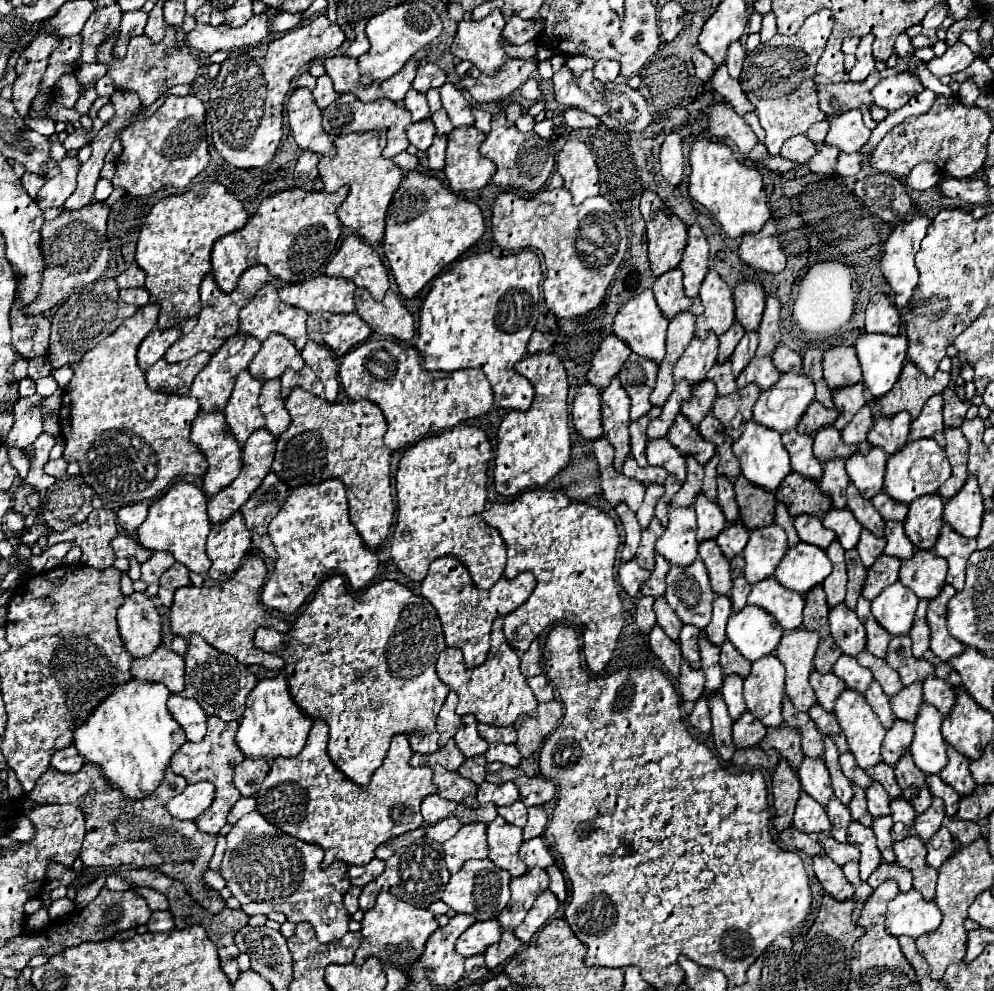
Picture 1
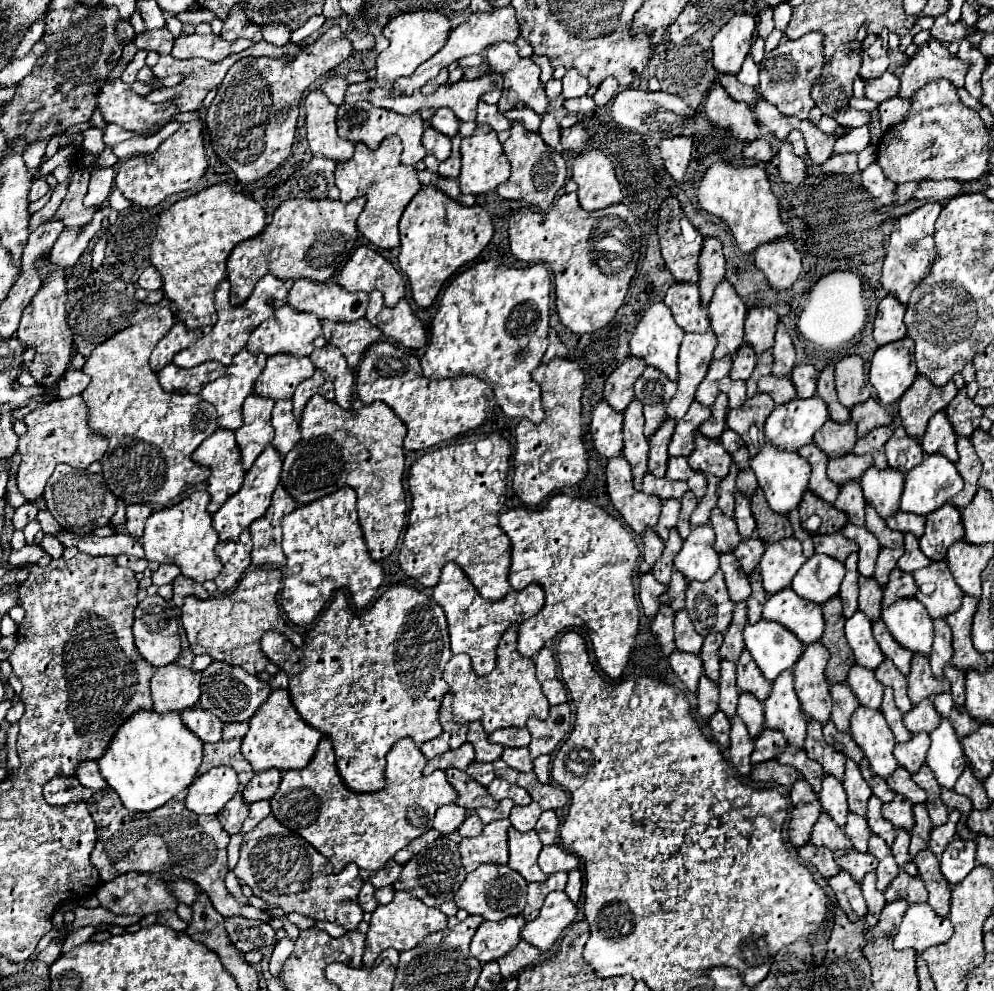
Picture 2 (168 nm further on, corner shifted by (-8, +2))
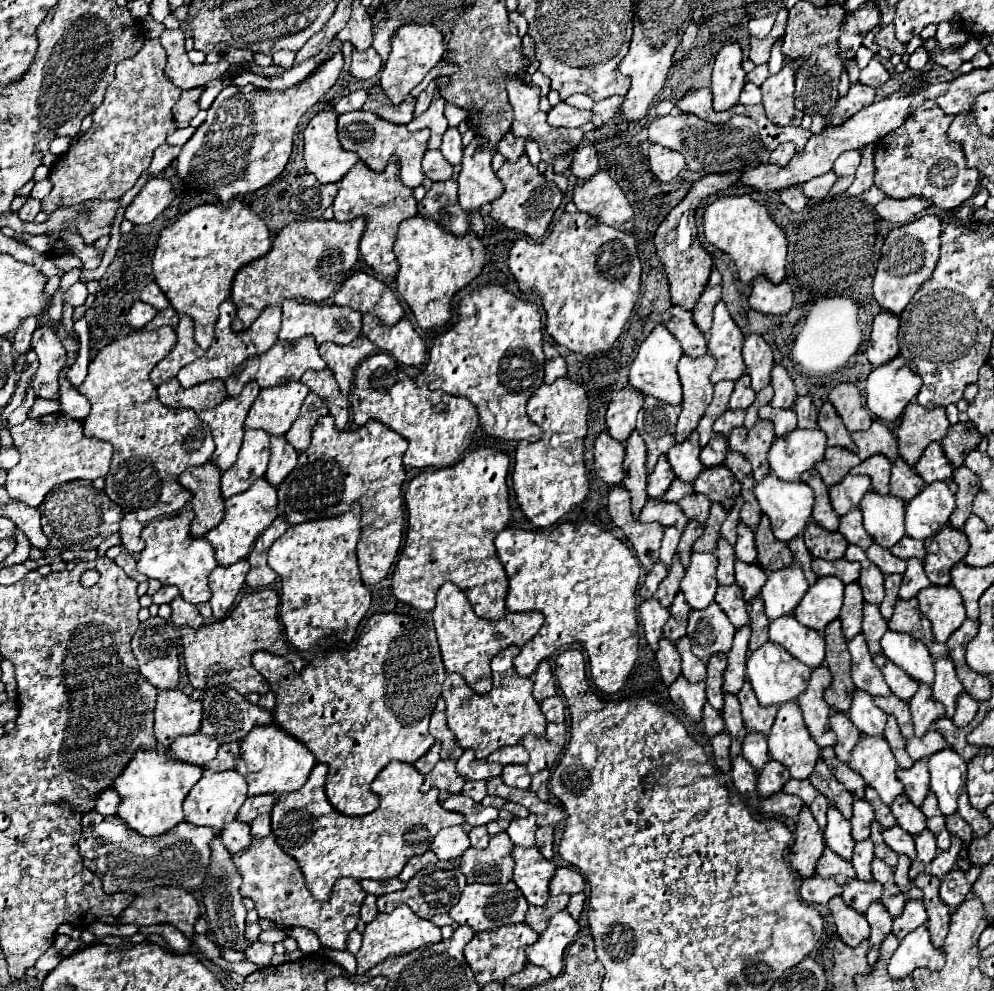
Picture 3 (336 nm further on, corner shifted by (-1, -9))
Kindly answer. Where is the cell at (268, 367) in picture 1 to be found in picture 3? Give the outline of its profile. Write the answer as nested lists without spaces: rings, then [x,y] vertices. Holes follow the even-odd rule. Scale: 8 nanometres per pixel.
[[[300,381],[262,389],[244,421],[244,427],[262,429],[268,435],[286,435],[288,427],[296,421],[296,415],[300,415],[306,395],[308,387]]]

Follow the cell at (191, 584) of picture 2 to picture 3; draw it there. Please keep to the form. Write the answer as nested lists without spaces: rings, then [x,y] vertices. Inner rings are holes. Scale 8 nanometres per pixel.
[[[176,597],[170,603],[170,607],[172,607],[172,623],[176,627],[186,627],[188,625],[192,629],[200,629],[200,625],[204,625],[204,617],[200,615],[200,611],[192,603],[184,601],[182,597]]]

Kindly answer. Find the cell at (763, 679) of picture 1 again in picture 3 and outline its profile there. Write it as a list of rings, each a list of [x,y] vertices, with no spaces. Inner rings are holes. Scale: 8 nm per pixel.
[[[796,701],[784,703],[778,709],[776,723],[768,733],[768,749],[774,761],[788,767],[790,777],[808,779],[814,773],[814,765],[820,759],[820,747],[808,733]]]

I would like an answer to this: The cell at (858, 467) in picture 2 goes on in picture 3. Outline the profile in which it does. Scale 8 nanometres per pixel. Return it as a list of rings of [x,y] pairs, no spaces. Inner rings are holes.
[[[846,475],[842,483],[830,489],[830,501],[836,513],[842,517],[852,507],[860,505],[860,499],[870,491],[870,479],[866,475]]]

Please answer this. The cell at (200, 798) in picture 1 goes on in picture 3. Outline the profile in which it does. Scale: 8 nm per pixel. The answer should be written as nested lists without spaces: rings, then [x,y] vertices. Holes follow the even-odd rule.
[[[204,771],[202,779],[192,787],[184,801],[184,813],[186,819],[194,825],[208,825],[214,829],[220,829],[224,823],[230,823],[236,819],[236,813],[240,811],[244,799],[246,799],[246,779],[234,771]]]

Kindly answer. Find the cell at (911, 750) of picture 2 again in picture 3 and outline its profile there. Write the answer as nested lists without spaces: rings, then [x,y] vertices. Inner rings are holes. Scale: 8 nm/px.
[[[920,759],[920,761],[914,763],[912,769],[906,769],[906,771],[900,769],[896,775],[898,775],[898,779],[904,783],[908,799],[910,799],[916,807],[920,807],[922,801],[926,799],[926,795],[928,795],[928,789],[930,789],[928,759]]]

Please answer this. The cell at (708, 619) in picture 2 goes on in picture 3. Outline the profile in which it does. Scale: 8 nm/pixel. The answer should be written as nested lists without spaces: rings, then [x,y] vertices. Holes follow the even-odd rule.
[[[712,603],[708,609],[690,613],[688,637],[692,641],[692,651],[704,661],[716,653],[728,653],[732,649],[734,633],[736,627],[716,603]]]

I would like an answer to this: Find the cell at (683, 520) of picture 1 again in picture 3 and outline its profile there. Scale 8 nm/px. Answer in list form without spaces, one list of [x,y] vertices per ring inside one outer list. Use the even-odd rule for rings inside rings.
[[[692,553],[690,567],[680,583],[688,605],[692,609],[704,609],[714,601],[718,587],[716,579],[716,555],[714,553]]]

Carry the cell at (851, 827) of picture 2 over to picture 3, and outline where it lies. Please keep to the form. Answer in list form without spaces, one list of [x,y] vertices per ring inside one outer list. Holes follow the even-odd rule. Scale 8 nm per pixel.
[[[870,839],[856,843],[852,865],[854,865],[860,881],[872,881],[872,869],[870,869],[872,859],[874,859],[874,843]]]

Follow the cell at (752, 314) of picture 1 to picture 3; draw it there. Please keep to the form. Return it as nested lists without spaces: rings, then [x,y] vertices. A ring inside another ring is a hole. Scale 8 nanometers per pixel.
[[[750,335],[744,341],[742,355],[744,355],[746,371],[752,377],[752,389],[758,393],[770,383],[770,371],[774,367],[772,349],[760,335]]]

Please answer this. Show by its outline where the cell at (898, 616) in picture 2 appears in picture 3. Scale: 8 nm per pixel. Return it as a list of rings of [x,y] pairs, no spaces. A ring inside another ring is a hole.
[[[886,631],[882,637],[882,653],[892,663],[902,667],[912,679],[932,687],[934,659],[928,653],[928,649],[924,647],[924,643],[920,643],[912,635]]]

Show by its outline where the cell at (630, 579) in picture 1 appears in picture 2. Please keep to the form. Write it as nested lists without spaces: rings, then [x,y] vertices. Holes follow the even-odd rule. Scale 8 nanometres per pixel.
[[[651,572],[639,576],[639,600],[647,616],[655,616],[659,610],[659,596],[667,590],[665,584],[659,584]]]

